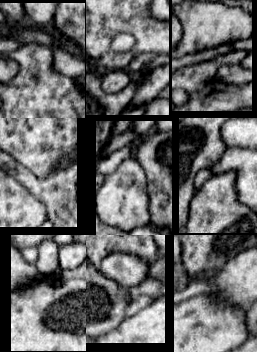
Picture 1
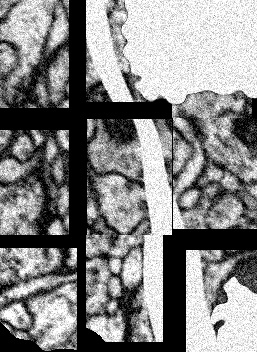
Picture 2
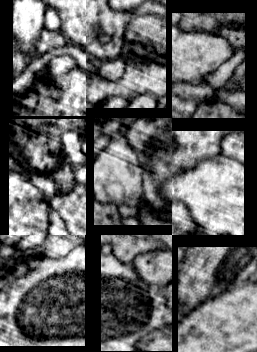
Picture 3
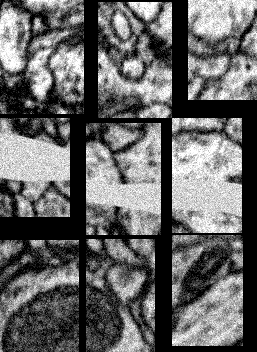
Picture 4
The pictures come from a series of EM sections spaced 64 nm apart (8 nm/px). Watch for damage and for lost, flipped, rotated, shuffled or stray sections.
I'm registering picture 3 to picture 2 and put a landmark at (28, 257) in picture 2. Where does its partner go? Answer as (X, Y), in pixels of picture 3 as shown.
(40, 147)

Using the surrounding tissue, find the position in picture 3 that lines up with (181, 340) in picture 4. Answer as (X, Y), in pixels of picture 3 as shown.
(207, 337)

